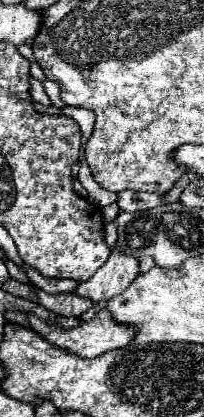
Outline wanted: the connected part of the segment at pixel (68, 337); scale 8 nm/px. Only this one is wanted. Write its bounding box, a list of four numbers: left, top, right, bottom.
[28,309,134,357]

